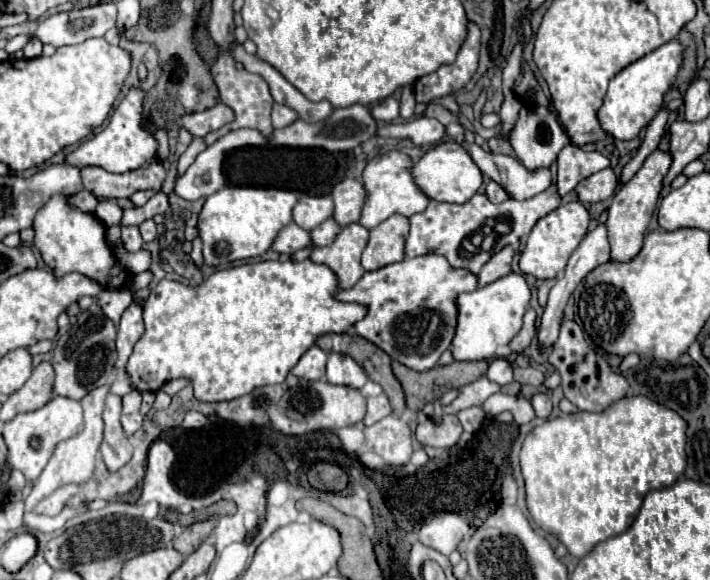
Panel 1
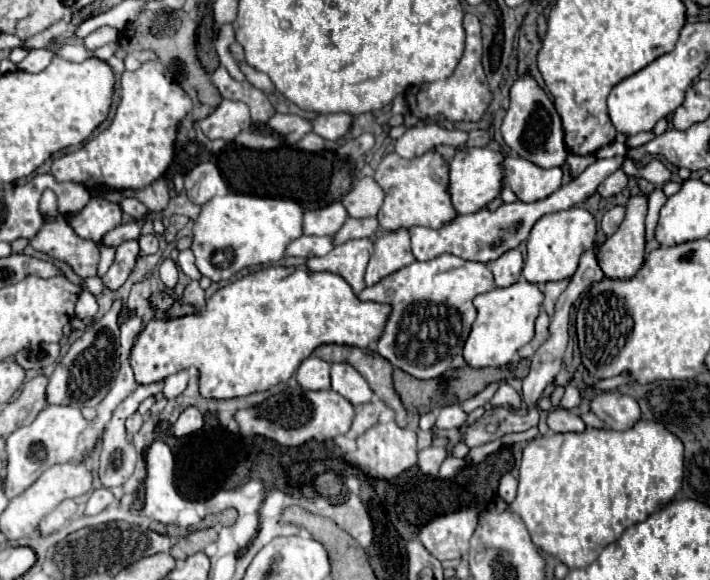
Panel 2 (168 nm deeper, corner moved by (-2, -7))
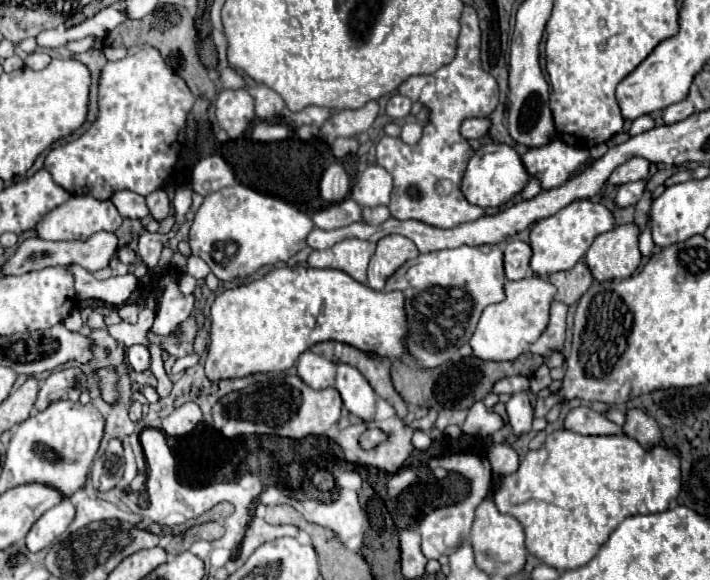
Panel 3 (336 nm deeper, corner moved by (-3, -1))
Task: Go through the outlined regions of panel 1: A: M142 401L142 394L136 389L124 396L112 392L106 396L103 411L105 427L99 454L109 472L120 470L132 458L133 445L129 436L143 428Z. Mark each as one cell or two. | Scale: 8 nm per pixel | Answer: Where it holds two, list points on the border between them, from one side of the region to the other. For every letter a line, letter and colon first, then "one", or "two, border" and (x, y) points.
A: two, border (121, 396), (120, 424), (128, 436)

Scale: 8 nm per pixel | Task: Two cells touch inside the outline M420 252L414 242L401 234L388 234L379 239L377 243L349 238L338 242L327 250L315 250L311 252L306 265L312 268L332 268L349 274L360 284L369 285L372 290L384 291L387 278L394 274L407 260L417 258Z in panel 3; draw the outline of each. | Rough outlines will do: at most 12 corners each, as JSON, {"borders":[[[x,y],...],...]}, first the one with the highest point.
{"borders":[[[401,234],[379,239],[368,264],[368,285],[387,278],[420,252]],[[349,238],[311,252],[306,265],[368,285],[374,242]]]}

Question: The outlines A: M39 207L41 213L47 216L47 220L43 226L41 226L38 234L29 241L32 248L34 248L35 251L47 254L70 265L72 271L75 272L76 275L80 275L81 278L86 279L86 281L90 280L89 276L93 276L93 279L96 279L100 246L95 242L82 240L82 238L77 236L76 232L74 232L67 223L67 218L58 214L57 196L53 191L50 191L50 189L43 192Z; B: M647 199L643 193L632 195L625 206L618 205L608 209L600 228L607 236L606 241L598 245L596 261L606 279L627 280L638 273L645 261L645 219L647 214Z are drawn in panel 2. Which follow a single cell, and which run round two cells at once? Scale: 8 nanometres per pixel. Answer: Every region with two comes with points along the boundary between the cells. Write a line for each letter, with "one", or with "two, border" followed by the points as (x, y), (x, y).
A: one
B: two, border (625, 206), (623, 220), (607, 237)

